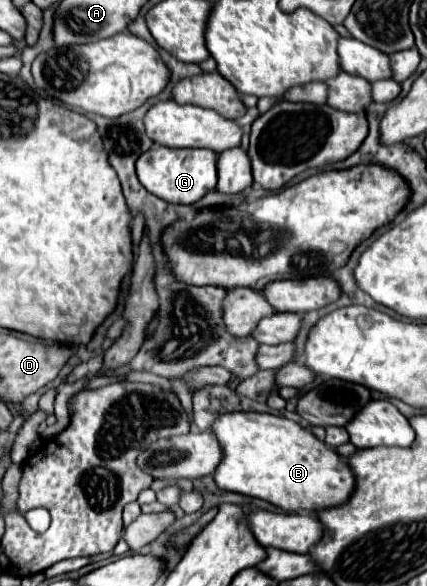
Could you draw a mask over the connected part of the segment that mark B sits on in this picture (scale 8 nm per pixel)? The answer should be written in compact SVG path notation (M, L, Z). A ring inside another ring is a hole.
M231 412L219 416L211 432L223 448L223 460L213 474L221 490L267 500L285 512L313 514L341 506L353 494L355 476L347 460L293 420L259 412Z

